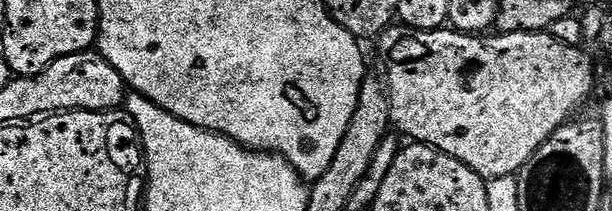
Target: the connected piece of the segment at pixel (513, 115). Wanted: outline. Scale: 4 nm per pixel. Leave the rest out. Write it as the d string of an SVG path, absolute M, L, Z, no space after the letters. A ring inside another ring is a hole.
M393 25L379 36L380 51L384 54L384 71L388 74L388 103L392 107L391 126L400 131L405 131L409 140L425 143L431 147L437 147L442 153L462 161L462 165L470 165L474 173L478 173L485 181L492 179L504 179L507 175L515 176L534 157L534 153L544 144L549 137L563 127L577 114L576 110L588 99L592 86L596 83L596 71L592 68L592 59L587 55L584 47L574 45L562 45L548 31L505 31L503 33L489 34L488 40L475 35L465 35L455 29L441 29L438 31L423 31L403 25Z

